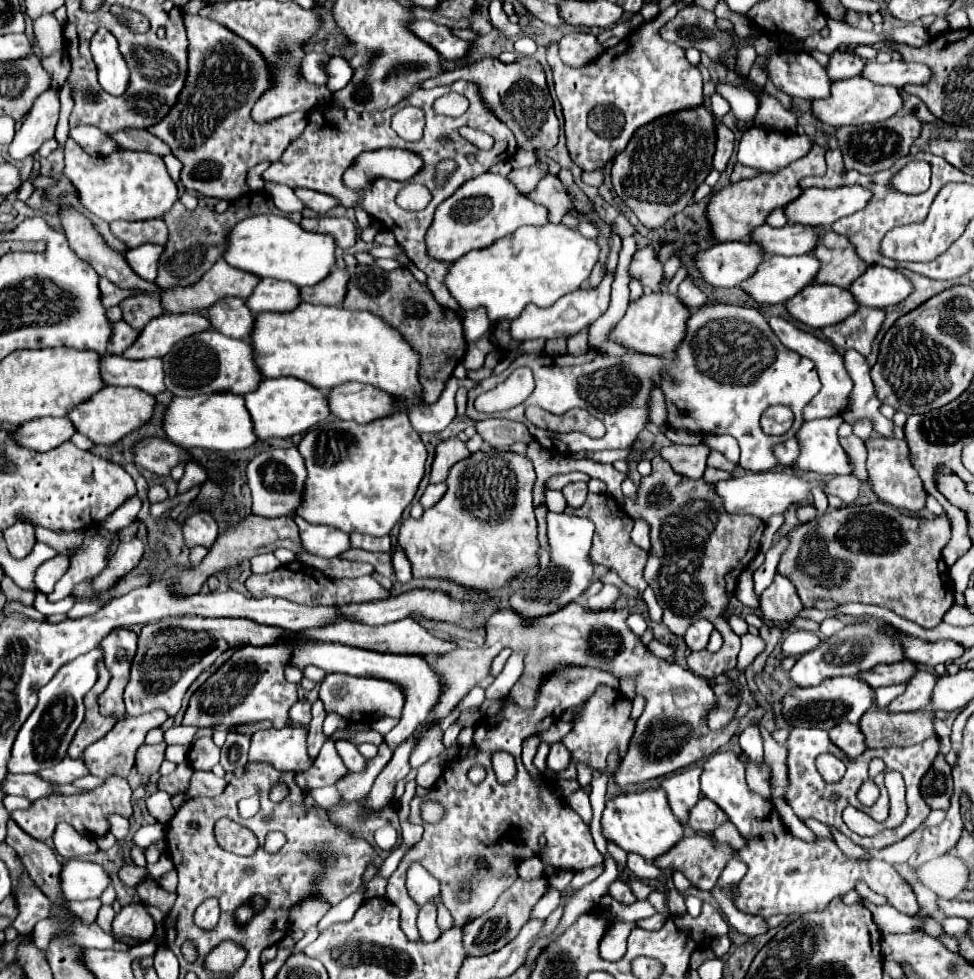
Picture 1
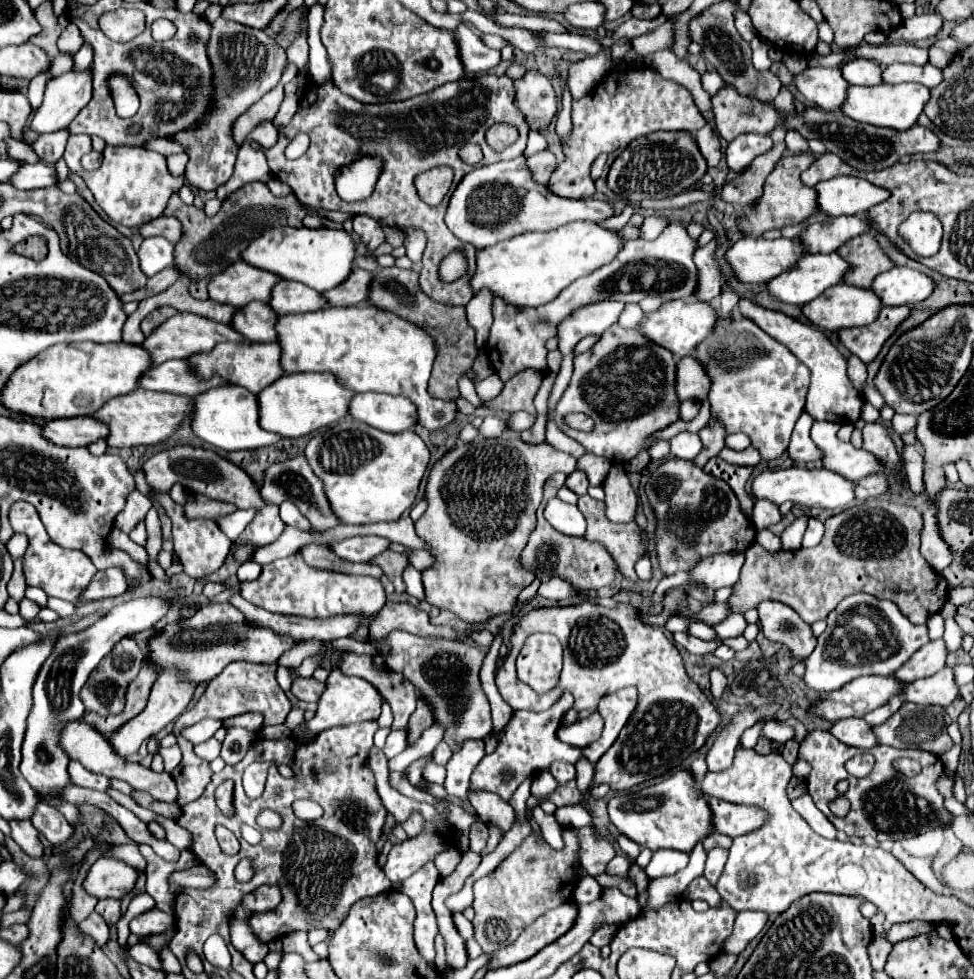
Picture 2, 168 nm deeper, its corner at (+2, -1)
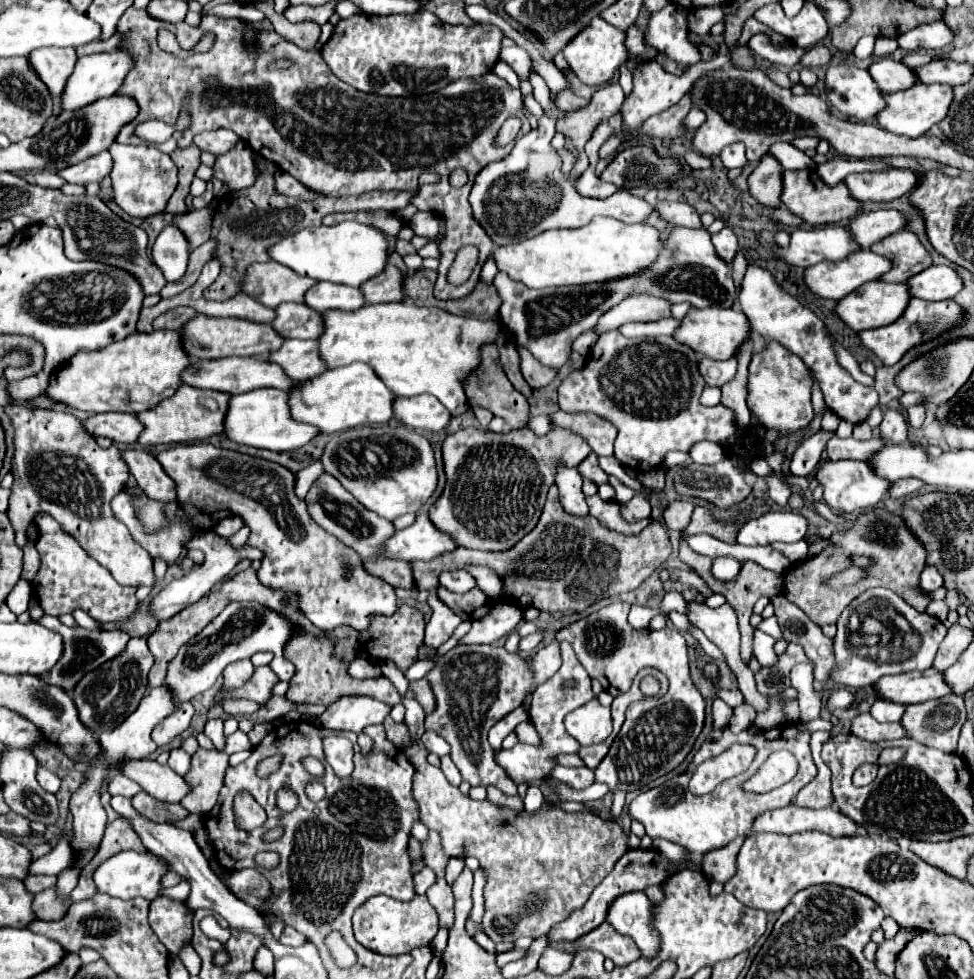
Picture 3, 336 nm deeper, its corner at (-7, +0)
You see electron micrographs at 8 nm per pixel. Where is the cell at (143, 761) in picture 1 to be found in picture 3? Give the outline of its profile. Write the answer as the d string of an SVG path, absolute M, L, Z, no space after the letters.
M182 702L178 706L176 712L172 712L168 718L164 718L164 722L160 722L154 732L152 732L152 740L158 744L158 746L168 746L172 740L176 740L188 726L190 726L190 720L194 716L194 708L190 702Z

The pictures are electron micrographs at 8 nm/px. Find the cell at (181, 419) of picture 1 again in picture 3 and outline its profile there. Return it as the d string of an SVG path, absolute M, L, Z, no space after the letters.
M260 388L248 394L232 396L228 418L224 422L226 436L238 444L266 448L272 452L290 452L290 450L306 446L312 438L320 434L320 430L316 426L294 420L290 414L288 398L290 398L290 392L278 390L278 388Z

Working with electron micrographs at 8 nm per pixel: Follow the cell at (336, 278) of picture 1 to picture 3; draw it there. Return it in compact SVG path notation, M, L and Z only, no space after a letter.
M390 264L388 270L380 274L380 278L372 278L364 282L364 286L360 288L366 296L366 302L376 304L376 302L402 302L404 300L402 286L404 286L402 270Z

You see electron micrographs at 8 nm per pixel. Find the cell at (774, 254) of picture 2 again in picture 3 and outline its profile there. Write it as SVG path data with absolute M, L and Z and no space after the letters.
M826 226L792 232L790 246L776 252L786 264L808 268L824 260L846 260L860 250L848 226Z

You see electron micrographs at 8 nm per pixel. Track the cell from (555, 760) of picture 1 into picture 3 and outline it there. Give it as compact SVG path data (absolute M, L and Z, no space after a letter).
M556 766L556 768L552 768L550 776L560 780L560 782L564 782L564 784L568 784L574 790L584 790L584 788L588 788L588 786L592 786L596 782L594 780L594 772L588 770L586 766L582 766L582 768Z

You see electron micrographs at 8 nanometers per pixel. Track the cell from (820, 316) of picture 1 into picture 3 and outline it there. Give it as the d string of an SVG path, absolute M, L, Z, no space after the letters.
M876 280L876 282L868 282L868 286L860 286L856 294L848 294L848 298L842 298L836 306L836 312L852 330L862 332L868 328L888 326L894 320L898 320L904 314L910 298L912 296L910 296L908 284L888 284L888 282Z

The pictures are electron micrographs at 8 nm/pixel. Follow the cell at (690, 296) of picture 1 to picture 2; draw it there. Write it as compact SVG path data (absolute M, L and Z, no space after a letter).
M711 241L709 245L705 245L703 249L695 251L695 265L697 265L697 289L695 289L695 297L699 301L711 303L719 293L721 293L721 277L719 277L719 269L713 261L713 251L715 251L715 241Z

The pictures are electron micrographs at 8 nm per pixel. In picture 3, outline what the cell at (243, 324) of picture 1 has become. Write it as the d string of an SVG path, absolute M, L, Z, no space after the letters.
M288 302L276 308L276 322L272 322L272 326L278 334L284 334L284 338L310 340L320 338L324 332L324 318L306 304Z

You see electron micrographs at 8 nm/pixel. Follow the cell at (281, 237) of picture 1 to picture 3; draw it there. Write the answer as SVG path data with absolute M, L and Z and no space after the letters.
M342 222L336 226L304 228L272 246L270 256L272 260L292 268L300 276L308 276L314 280L328 280L346 286L360 286L366 280L384 272L388 264L388 240L374 226L358 222Z

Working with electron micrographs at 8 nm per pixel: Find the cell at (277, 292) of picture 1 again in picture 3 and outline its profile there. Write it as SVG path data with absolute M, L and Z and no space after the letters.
M318 282L308 290L306 300L308 306L320 306L320 314L326 310L358 310L366 304L364 294L360 288L344 286L344 284L332 284L332 282Z

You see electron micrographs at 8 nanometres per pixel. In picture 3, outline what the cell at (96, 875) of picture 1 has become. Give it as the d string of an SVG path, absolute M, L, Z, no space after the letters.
M126 850L120 854L110 856L108 860L104 860L92 874L92 880L98 888L98 892L106 892L110 896L122 898L122 900L130 900L130 898L148 898L148 902L152 902L154 898L160 896L162 890L162 876L168 872L168 864L164 858L152 854L152 852L134 852L134 850Z

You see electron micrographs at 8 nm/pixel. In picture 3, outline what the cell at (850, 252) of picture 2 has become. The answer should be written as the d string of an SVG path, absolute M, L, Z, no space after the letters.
M900 230L892 236L886 236L884 240L876 242L870 250L892 258L894 266L888 274L884 274L884 282L908 282L914 274L920 274L932 266L930 252L910 230Z

